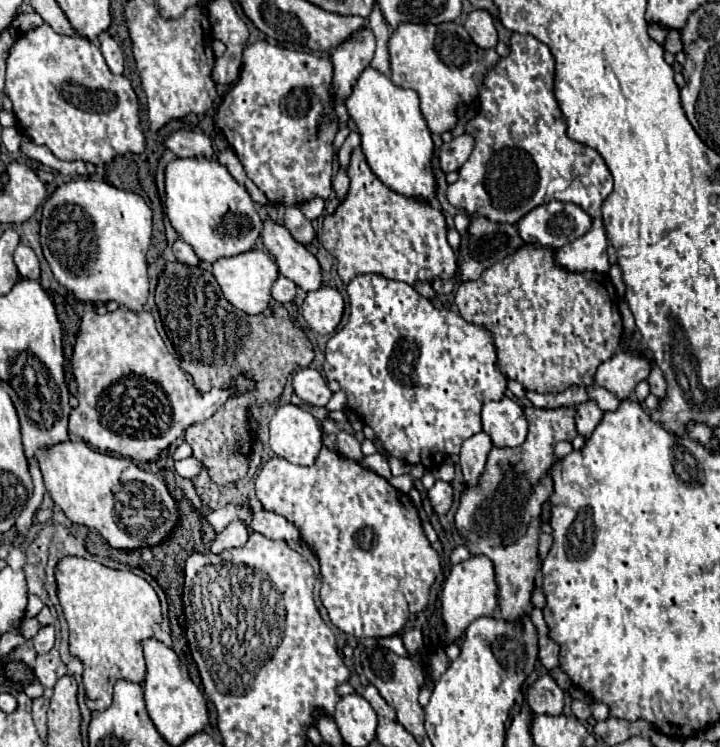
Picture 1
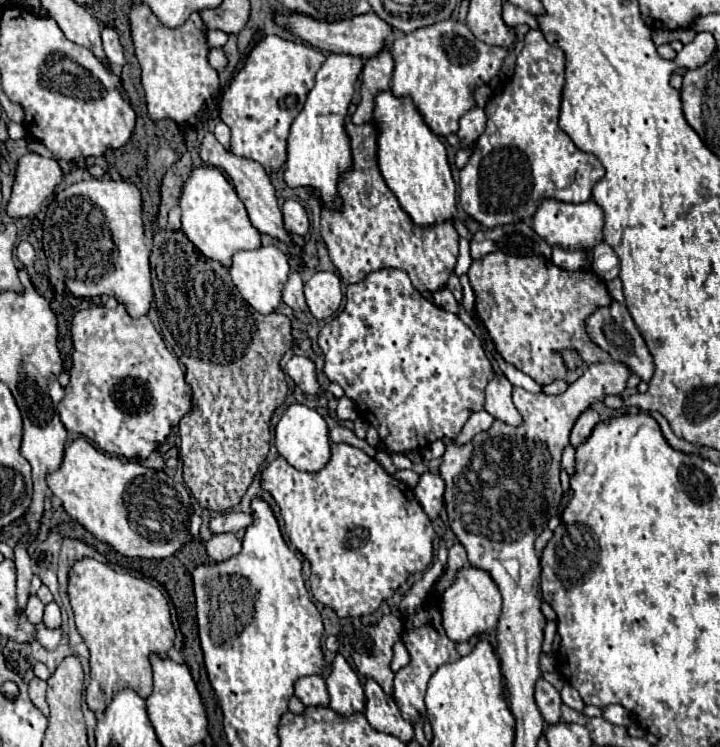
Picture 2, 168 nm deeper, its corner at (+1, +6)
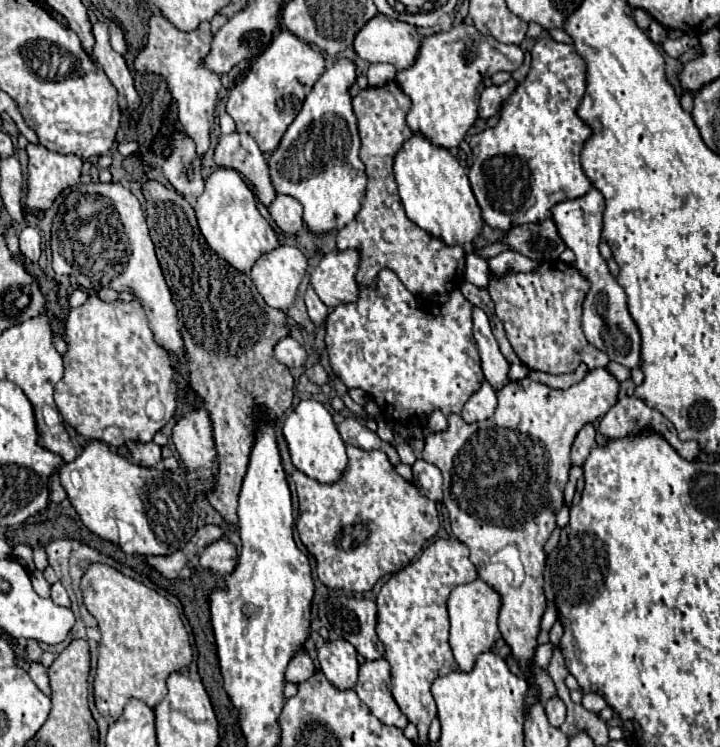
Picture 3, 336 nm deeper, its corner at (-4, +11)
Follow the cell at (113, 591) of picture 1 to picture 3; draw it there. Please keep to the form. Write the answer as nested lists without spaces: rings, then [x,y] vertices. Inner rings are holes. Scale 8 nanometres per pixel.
[[[102,563],[88,567],[82,577],[82,593],[88,611],[98,619],[102,631],[94,677],[96,709],[112,721],[122,717],[124,705],[132,697],[154,709],[166,695],[168,675],[186,671],[192,661],[192,647],[176,605],[154,589]]]

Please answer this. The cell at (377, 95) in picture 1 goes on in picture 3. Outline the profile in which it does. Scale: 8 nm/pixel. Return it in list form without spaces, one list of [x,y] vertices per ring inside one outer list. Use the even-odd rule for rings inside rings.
[[[412,135],[396,155],[394,175],[408,219],[446,245],[462,245],[466,253],[474,251],[474,241],[484,227],[482,211],[470,189],[464,167],[460,167],[448,149],[434,147],[422,135]]]

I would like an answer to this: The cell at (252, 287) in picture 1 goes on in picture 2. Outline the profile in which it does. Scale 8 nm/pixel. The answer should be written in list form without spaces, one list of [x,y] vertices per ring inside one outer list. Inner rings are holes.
[[[261,246],[257,250],[243,250],[233,256],[229,276],[239,290],[239,294],[261,314],[271,314],[281,302],[281,288],[289,274],[287,254],[275,246]]]

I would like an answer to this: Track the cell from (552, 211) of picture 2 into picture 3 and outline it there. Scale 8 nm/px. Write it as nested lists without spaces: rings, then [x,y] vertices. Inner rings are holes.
[[[590,189],[586,195],[570,201],[562,201],[552,209],[554,221],[558,221],[558,233],[562,233],[564,243],[574,251],[576,263],[574,267],[580,275],[590,283],[590,291],[584,299],[582,313],[582,331],[596,349],[604,351],[610,361],[616,361],[628,369],[640,367],[640,333],[634,325],[628,309],[626,309],[626,293],[610,275],[606,261],[598,253],[600,233],[602,233],[602,193],[598,189]]]

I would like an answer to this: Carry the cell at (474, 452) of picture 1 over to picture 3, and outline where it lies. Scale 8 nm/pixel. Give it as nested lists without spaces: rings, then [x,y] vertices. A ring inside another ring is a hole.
[[[484,379],[480,383],[480,389],[474,391],[470,395],[470,399],[466,401],[464,409],[462,409],[462,419],[466,423],[474,423],[474,421],[484,421],[486,417],[490,417],[496,409],[496,393],[492,389],[492,385]]]

